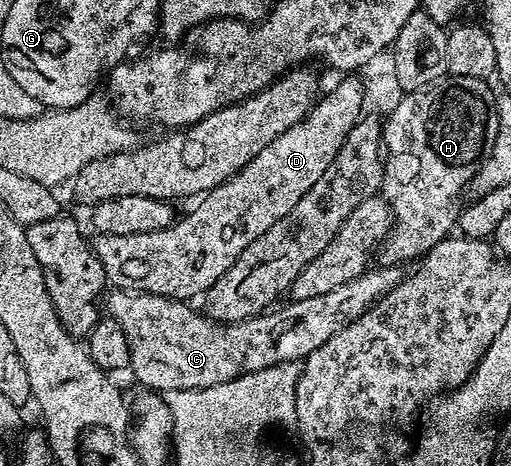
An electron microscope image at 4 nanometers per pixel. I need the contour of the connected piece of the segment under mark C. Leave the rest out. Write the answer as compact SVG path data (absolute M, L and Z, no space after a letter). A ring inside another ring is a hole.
M382 265L376 269L366 269L357 278L329 292L288 301L281 308L274 307L237 323L209 319L198 309L193 310L186 301L128 289L111 291L105 310L125 331L130 352L128 367L139 386L161 394L186 393L220 385L245 373L276 367L281 360L306 359L338 330L373 306L403 277L398 265Z

